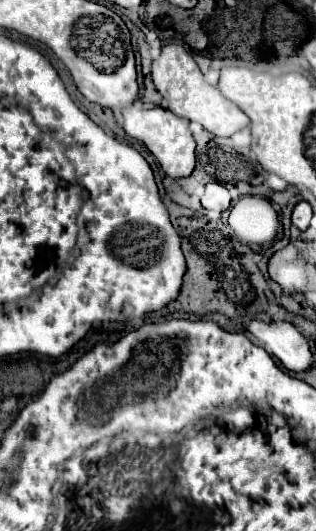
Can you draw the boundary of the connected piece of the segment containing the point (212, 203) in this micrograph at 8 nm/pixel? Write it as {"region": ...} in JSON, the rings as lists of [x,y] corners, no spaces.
{"region":[[[208,183],[206,185],[206,193],[202,197],[202,207],[204,209],[214,209],[218,213],[230,209],[232,205],[232,199],[230,199],[230,193],[226,187],[218,185],[218,183]]]}

